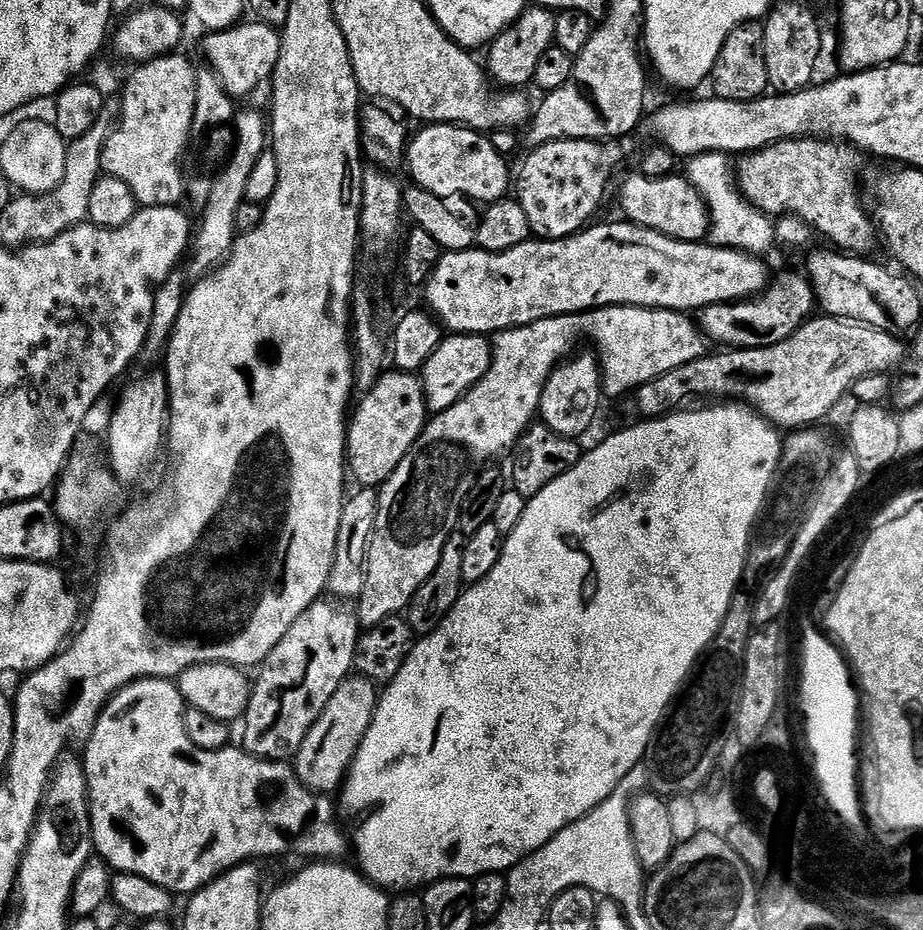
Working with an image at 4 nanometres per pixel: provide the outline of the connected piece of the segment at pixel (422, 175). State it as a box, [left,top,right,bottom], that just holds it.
[404,124,509,206]

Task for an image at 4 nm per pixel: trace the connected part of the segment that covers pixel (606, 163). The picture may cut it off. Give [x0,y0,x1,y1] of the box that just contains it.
[514,140,620,240]

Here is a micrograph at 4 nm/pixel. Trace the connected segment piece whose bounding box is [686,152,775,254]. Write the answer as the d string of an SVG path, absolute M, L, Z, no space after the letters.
M703 152L687 161L688 180L698 190L708 207L708 217L712 223L711 243L717 248L736 248L739 252L765 254L764 252L774 248L773 221L740 195L733 161L728 160L731 159L723 152Z

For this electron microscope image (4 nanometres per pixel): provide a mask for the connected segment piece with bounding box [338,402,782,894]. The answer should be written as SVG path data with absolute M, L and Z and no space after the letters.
M716 402L711 406L696 406L691 410L675 412L657 420L641 419L636 423L640 424L634 425L633 428L624 428L621 432L606 437L597 448L592 448L589 452L587 449L581 455L580 461L570 470L566 470L566 474L562 474L562 478L554 478L554 482L550 482L546 490L542 490L528 500L526 514L522 514L522 522L514 526L514 530L504 541L502 558L498 558L498 566L494 566L494 570L490 570L486 578L465 587L458 602L454 602L450 614L442 618L442 622L429 636L419 637L413 643L406 662L402 662L402 670L398 670L394 679L379 693L374 718L370 722L370 730L366 730L366 738L362 738L358 746L358 754L353 758L352 765L349 766L348 774L338 792L338 797L340 796L338 815L345 829L350 833L350 848L353 853L356 851L357 862L355 863L364 879L376 885L377 888L389 894L408 894L413 890L423 890L429 884L439 880L472 880L491 872L507 873L515 864L521 864L530 854L542 850L542 846L546 846L550 838L554 838L559 832L566 830L566 826L590 814L590 810L594 810L602 802L606 802L606 798L610 798L610 794L614 794L614 790L628 780L630 770L641 767L642 761L648 754L650 738L657 735L668 709L672 706L672 701L680 695L684 687L684 679L694 671L704 651L720 633L722 622L728 611L732 609L732 601L737 599L736 587L739 586L740 579L745 579L752 534L767 505L770 489L773 487L774 477L780 466L781 433L759 412L755 412L753 408L740 402Z

